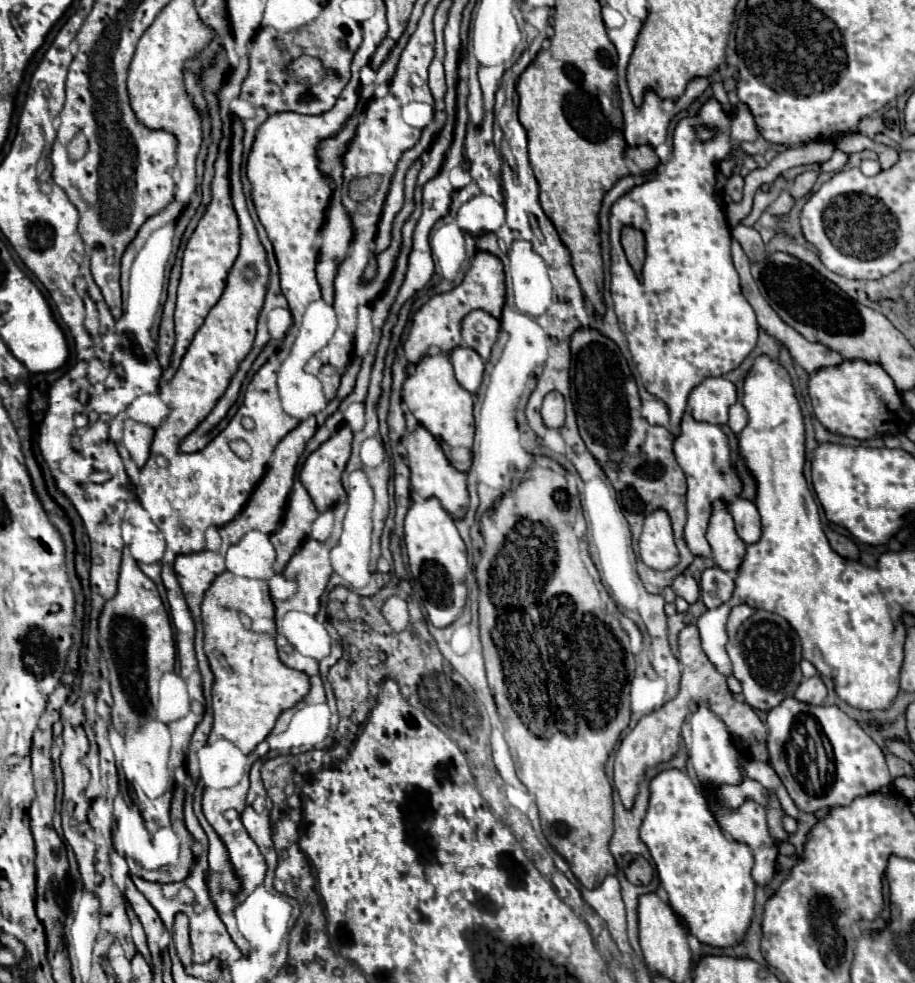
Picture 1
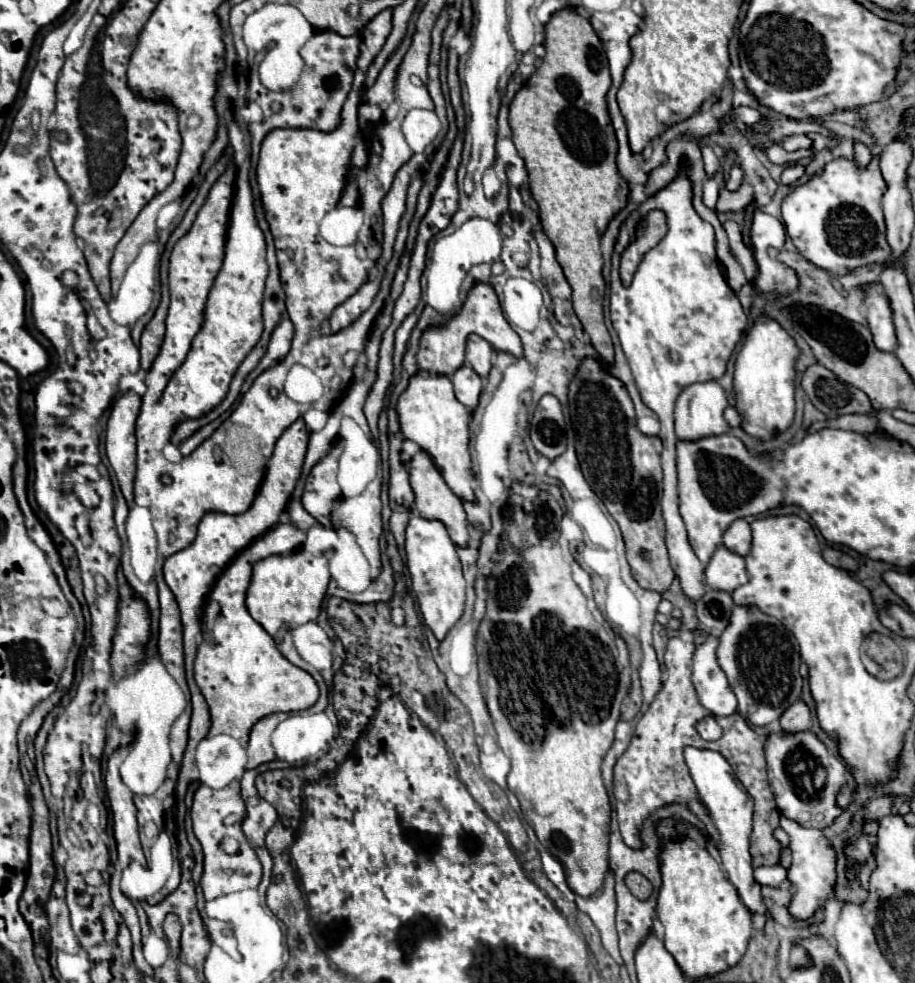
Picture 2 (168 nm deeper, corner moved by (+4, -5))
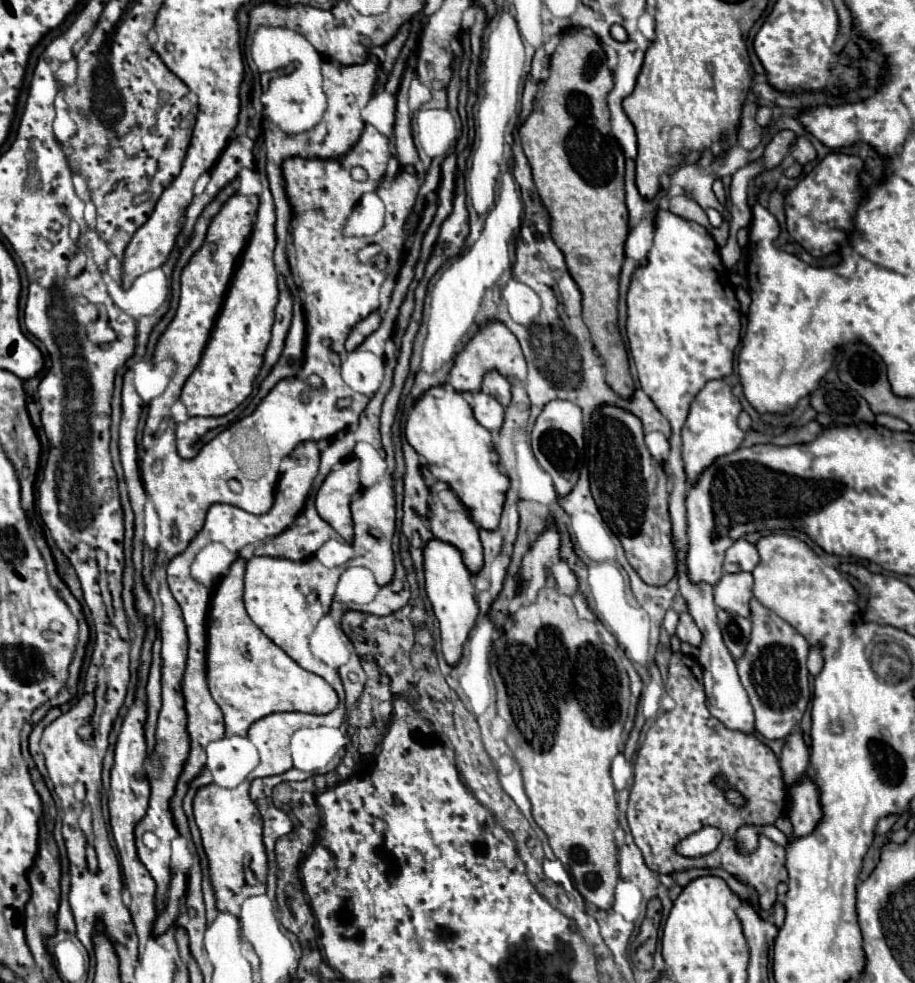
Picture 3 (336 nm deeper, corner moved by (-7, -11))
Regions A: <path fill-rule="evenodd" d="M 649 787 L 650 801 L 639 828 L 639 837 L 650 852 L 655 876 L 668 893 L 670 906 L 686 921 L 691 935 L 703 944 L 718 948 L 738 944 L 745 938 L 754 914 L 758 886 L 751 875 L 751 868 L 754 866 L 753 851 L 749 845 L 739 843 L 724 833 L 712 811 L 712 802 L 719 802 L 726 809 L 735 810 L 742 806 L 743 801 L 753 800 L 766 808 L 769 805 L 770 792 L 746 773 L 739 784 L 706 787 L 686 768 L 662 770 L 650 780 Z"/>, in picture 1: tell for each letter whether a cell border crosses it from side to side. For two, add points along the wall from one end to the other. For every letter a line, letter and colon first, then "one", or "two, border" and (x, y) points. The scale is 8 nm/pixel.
A: one

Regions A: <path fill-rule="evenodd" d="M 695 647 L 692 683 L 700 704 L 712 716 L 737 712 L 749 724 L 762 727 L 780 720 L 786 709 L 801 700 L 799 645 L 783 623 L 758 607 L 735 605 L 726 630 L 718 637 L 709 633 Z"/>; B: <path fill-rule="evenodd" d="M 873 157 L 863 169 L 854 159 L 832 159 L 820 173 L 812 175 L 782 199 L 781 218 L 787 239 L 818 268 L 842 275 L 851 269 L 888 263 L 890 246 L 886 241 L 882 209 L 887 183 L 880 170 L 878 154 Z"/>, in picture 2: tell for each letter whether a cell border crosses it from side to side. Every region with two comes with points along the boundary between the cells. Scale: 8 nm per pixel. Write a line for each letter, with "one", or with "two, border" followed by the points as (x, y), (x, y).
A: two, border (718, 637), (716, 660), (733, 692), (737, 711)
B: one

